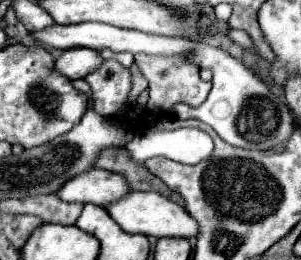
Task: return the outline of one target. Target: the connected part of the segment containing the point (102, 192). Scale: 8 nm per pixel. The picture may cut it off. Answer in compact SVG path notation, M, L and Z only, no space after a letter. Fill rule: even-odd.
M93 168L91 172L71 178L57 194L65 202L91 202L97 206L107 206L115 200L121 200L129 192L131 188L127 188L127 180L123 180L123 176Z

